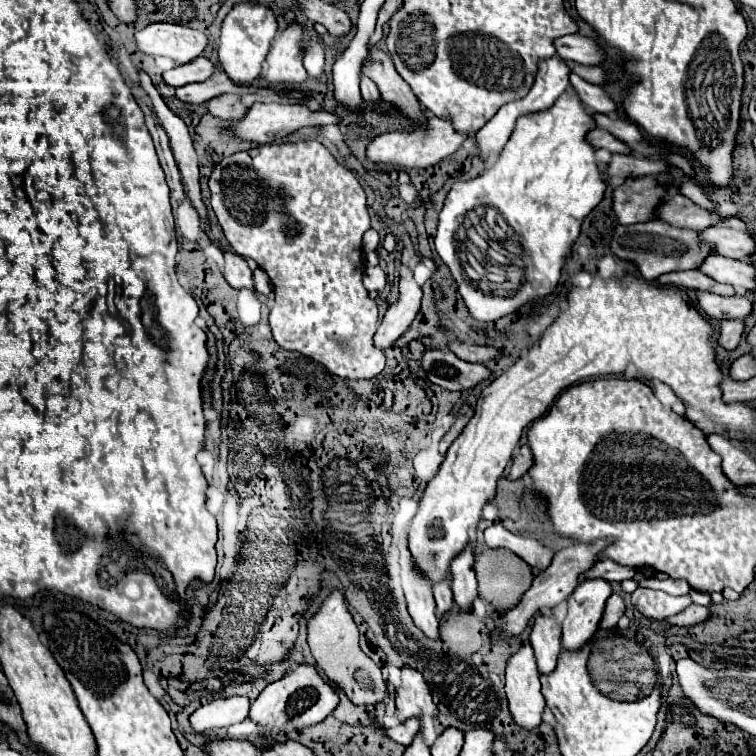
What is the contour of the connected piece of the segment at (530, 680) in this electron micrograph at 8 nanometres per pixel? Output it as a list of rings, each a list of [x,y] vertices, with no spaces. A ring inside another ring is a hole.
[[[523,643],[509,657],[505,693],[515,723],[527,731],[539,727],[545,697],[541,693],[537,661],[531,643]]]

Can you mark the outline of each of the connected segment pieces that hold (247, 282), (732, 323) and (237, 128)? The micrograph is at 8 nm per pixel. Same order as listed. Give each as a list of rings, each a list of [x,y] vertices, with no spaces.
[[[219,247],[223,257],[225,257],[225,267],[223,267],[223,277],[227,279],[227,283],[235,289],[241,287],[249,287],[253,289],[253,275],[251,269],[247,267],[245,259],[241,259],[237,253],[233,253],[231,249],[223,249]]]
[[[725,319],[725,321],[721,321],[719,345],[733,351],[739,345],[739,341],[743,339],[743,331],[745,331],[745,323],[741,319]]]
[[[271,101],[271,103],[255,103],[249,109],[249,115],[245,115],[245,119],[233,123],[233,131],[237,137],[243,137],[247,141],[273,143],[275,139],[283,139],[283,137],[287,137],[293,131],[299,131],[303,127],[323,127],[323,125],[337,125],[337,123],[339,123],[339,117],[331,111],[325,111],[325,109],[313,111],[305,103]]]

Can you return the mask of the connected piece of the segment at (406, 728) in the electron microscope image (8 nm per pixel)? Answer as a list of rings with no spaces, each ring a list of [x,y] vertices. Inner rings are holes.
[[[371,715],[371,725],[373,725],[373,729],[381,731],[383,735],[391,737],[393,741],[397,741],[397,743],[401,743],[401,745],[409,745],[409,739],[413,739],[413,735],[421,729],[421,723],[419,723],[417,717],[411,717],[411,719],[407,719],[405,723],[397,723],[395,727],[385,727],[385,725],[381,725],[381,723],[377,721],[375,715]]]

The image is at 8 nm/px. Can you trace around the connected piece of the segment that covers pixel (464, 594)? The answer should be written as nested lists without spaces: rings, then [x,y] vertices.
[[[469,543],[453,561],[451,561],[451,589],[455,603],[461,609],[469,609],[477,597],[477,579],[473,571],[473,545]]]

